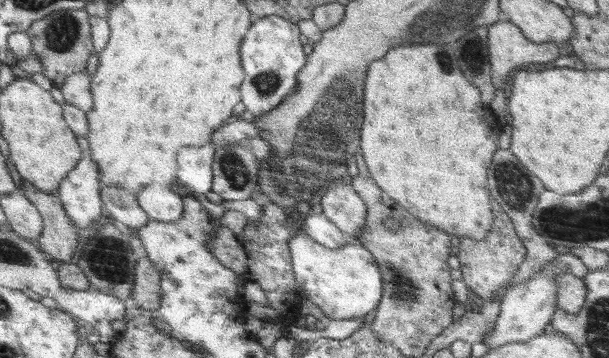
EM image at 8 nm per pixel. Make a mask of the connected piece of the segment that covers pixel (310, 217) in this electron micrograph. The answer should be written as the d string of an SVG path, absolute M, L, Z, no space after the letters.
M319 209L305 214L303 221L307 235L311 235L315 241L329 249L340 249L349 242L337 225L333 224Z

